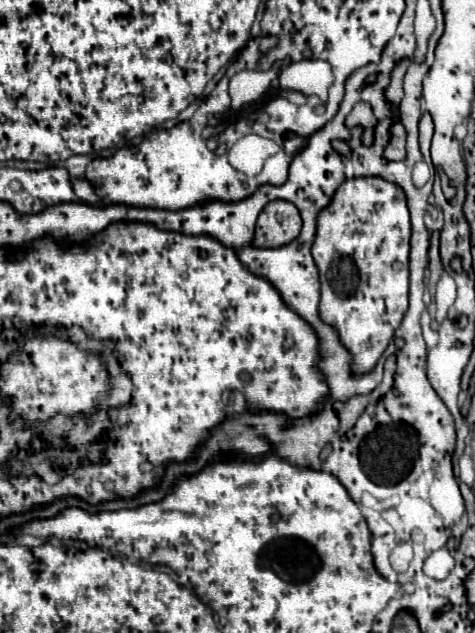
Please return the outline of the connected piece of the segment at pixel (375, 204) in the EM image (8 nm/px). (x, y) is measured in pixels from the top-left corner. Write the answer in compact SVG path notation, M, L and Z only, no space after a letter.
M350 178L340 184L330 204L320 210L316 222L316 238L312 244L312 256L320 272L322 296L320 318L332 324L342 344L354 356L354 374L372 370L378 358L384 354L388 342L394 336L404 312L408 310L408 252L410 252L410 212L406 206L406 194L400 186L378 178Z

